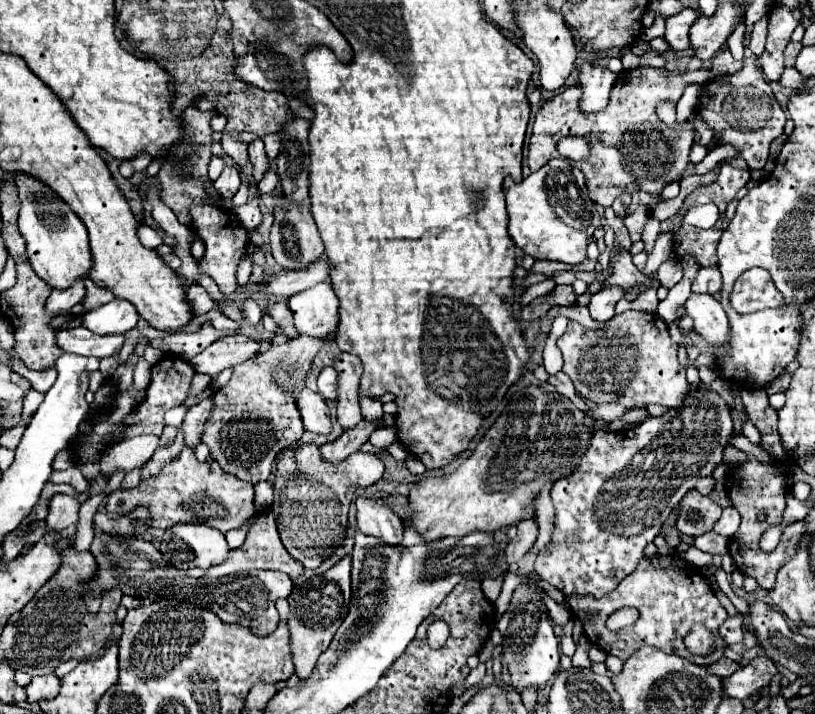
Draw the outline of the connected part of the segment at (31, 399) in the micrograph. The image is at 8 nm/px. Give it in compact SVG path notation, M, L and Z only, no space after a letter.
M31 390L31 392L27 394L27 398L25 398L25 404L23 404L23 416L33 414L33 412L39 408L39 404L43 402L43 398L45 398L45 394L43 394L43 392Z

